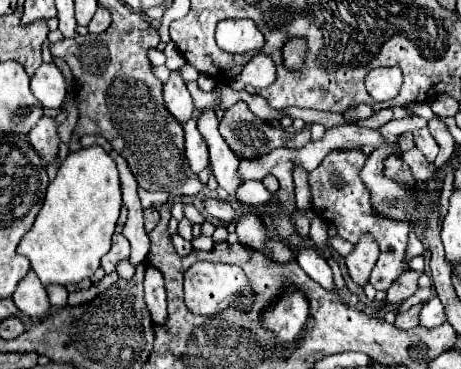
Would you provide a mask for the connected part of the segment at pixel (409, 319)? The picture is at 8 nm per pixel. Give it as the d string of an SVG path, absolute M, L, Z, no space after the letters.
M417 304L417 306L411 306L407 312L399 314L397 320L395 320L395 326L403 328L403 330L417 328L419 326L419 312L421 312L421 308L423 308L423 304Z

